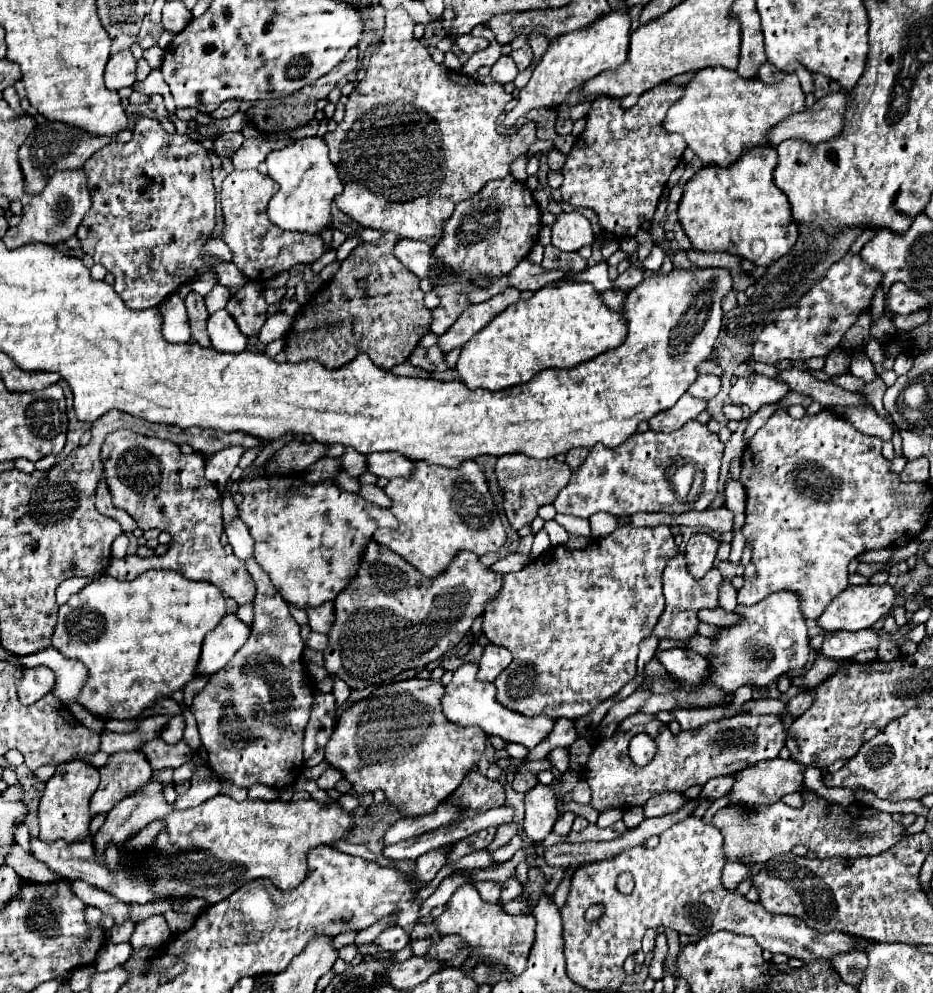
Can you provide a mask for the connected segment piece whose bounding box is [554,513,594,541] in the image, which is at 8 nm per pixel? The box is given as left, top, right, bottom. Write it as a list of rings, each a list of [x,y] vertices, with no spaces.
[[[558,513],[554,519],[568,531],[568,535],[584,537],[584,539],[588,539],[588,541],[594,539],[594,535],[592,535],[592,531],[590,531],[590,523],[588,523],[588,519],[570,517],[570,515],[560,515],[560,513]]]

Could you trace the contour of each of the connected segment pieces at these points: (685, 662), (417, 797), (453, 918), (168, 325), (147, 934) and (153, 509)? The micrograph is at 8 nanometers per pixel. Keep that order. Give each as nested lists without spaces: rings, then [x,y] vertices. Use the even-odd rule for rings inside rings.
[[[668,649],[658,655],[658,661],[666,667],[668,673],[676,675],[680,681],[698,683],[700,675],[706,673],[706,657],[698,655],[692,649]]]
[[[408,679],[374,689],[366,699],[350,705],[340,715],[334,733],[326,743],[326,761],[344,773],[358,795],[382,789],[386,799],[402,813],[410,817],[430,813],[460,785],[462,777],[478,763],[486,747],[482,729],[460,727],[446,719],[440,707],[442,695],[444,685],[432,679]]]
[[[466,883],[452,895],[452,899],[448,901],[448,909],[434,919],[434,925],[440,929],[442,935],[460,935],[462,941],[472,949],[462,965],[462,971],[466,975],[480,963],[490,963],[498,971],[510,971],[514,975],[520,975],[526,969],[528,953],[534,943],[536,921],[532,915],[512,917],[504,913],[498,903],[482,901],[476,887],[472,883]]]
[[[174,293],[166,301],[162,301],[162,305],[158,305],[158,311],[162,315],[164,339],[168,343],[188,343],[190,323],[188,323],[184,301],[178,297],[178,293]]]
[[[154,915],[146,921],[136,923],[136,929],[130,937],[130,945],[134,951],[144,949],[144,947],[158,949],[164,941],[166,941],[166,921],[160,915]]]
[[[118,429],[102,443],[100,459],[114,507],[124,509],[130,517],[134,517],[140,529],[156,527],[172,535],[164,557],[127,555],[122,559],[113,558],[106,569],[108,575],[132,581],[148,569],[178,571],[186,579],[216,585],[236,603],[254,601],[256,585],[250,573],[238,557],[226,555],[224,551],[222,497],[216,485],[204,477],[204,457],[200,453],[184,455],[172,441],[138,435],[132,429]]]

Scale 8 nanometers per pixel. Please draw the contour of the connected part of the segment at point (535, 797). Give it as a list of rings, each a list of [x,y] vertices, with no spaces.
[[[536,785],[526,793],[526,819],[524,831],[532,841],[542,841],[558,819],[556,797],[548,785]]]

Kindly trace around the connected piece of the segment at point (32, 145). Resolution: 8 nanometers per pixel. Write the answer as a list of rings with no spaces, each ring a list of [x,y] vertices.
[[[46,121],[38,125],[26,143],[20,147],[20,167],[24,171],[26,179],[26,191],[36,195],[44,189],[48,179],[56,171],[66,171],[66,169],[80,169],[98,149],[102,149],[106,143],[110,143],[114,137],[94,137],[78,127],[60,123],[60,121]]]

